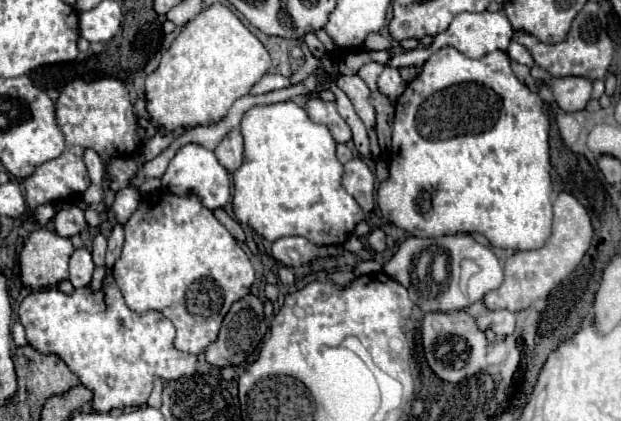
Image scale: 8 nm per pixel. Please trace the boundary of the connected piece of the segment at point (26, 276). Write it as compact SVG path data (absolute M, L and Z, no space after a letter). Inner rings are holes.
M36 228L22 252L20 274L30 290L46 290L68 278L68 260L74 252L68 238L58 236L48 228Z

